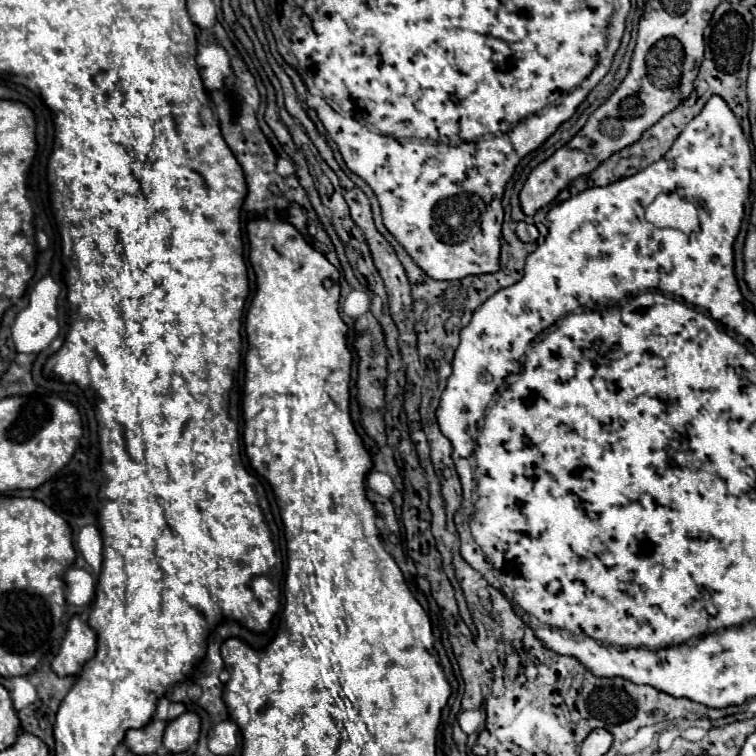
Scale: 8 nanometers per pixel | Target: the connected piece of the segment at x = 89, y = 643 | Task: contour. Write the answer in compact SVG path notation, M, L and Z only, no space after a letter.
M73 616L69 620L67 634L63 638L61 650L51 662L51 668L57 676L77 676L87 660L95 656L97 650L97 634L91 626L81 620L81 616Z

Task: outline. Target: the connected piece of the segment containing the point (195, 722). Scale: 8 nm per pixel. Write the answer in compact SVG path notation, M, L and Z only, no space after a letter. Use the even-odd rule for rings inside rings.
M183 712L179 718L169 720L167 730L163 734L163 746L177 754L189 750L191 744L197 742L201 730L201 718L195 712Z

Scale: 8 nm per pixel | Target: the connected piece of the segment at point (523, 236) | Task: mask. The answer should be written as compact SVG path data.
M523 221L517 222L517 230L515 232L517 232L519 240L525 243L534 242L540 236L538 229L534 225Z

